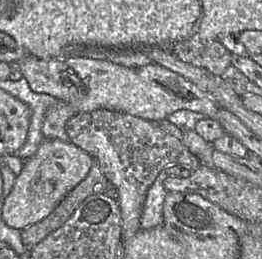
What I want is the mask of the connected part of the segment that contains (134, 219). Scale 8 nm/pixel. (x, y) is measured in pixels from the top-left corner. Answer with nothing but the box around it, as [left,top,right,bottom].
[66,109,202,243]

